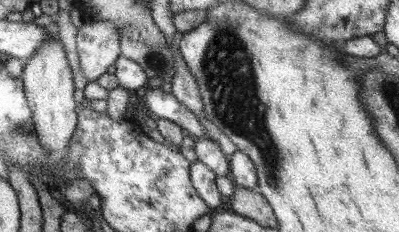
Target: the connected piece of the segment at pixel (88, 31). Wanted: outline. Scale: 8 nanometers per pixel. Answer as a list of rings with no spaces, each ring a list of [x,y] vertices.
[[[87,20],[77,28],[80,68],[89,82],[106,73],[121,55],[119,28],[110,21]]]

